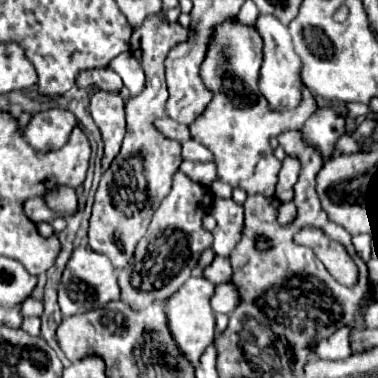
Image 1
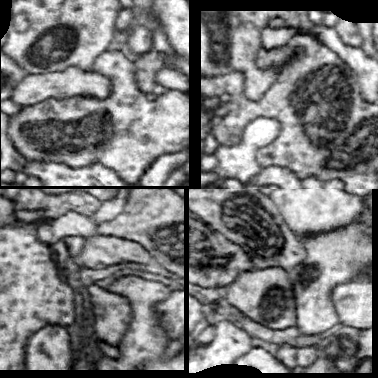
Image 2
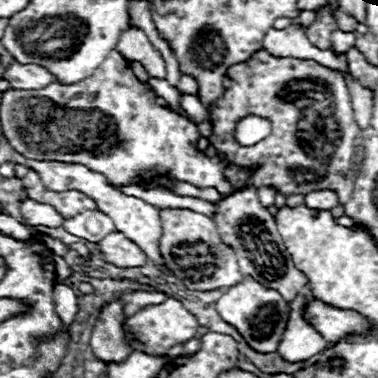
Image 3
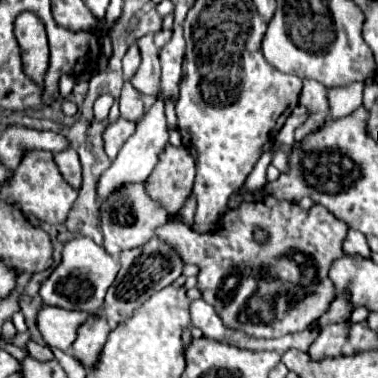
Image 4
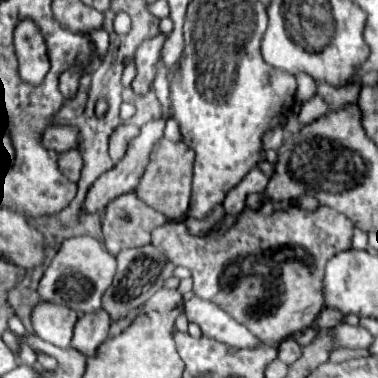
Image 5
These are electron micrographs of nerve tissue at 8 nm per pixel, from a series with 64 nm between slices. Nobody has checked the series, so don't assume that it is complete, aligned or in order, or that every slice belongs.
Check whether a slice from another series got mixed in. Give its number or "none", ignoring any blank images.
none

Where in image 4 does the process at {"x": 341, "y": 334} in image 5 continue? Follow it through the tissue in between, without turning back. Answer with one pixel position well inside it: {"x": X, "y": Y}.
{"x": 361, "y": 338}

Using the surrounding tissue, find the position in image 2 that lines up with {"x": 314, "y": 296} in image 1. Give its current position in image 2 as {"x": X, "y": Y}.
{"x": 320, "y": 86}

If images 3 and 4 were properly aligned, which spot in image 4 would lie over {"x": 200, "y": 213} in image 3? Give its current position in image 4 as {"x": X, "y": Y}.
{"x": 168, "y": 205}

